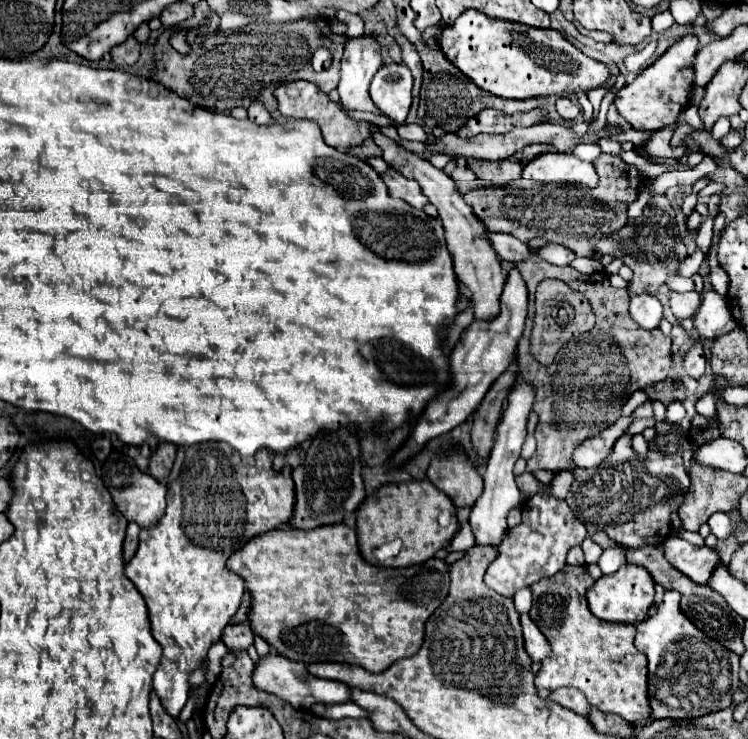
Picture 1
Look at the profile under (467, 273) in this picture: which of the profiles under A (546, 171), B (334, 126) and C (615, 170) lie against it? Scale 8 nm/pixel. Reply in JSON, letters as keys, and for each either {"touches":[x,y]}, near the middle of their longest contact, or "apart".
{"A":"apart","B":{"touches":[369,129]},"C":{"touches":[475,214]}}

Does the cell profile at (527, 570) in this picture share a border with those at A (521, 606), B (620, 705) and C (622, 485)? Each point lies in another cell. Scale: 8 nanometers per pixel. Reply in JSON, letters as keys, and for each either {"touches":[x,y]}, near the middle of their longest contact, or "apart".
{"A":{"touches":[519,590]},"B":{"touches":[549,576]},"C":{"touches":[575,516]}}

